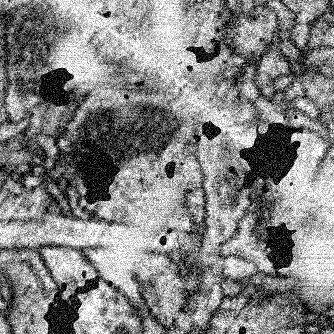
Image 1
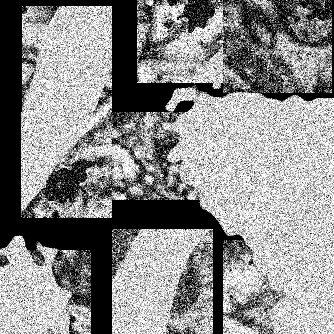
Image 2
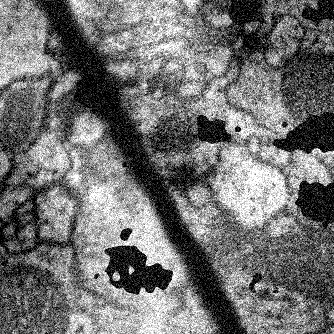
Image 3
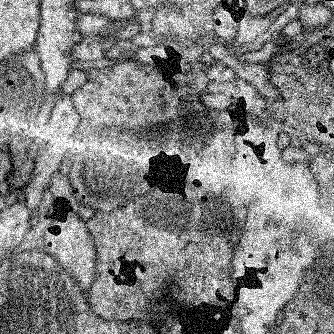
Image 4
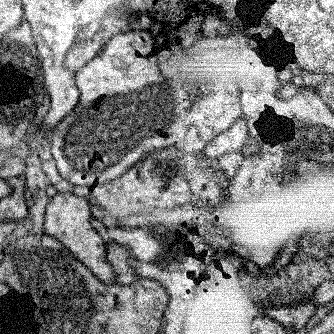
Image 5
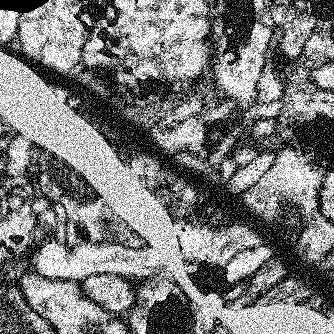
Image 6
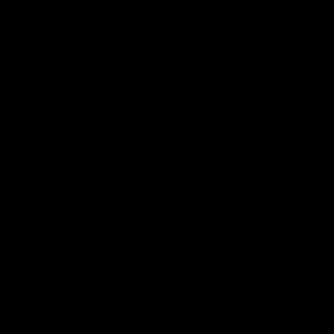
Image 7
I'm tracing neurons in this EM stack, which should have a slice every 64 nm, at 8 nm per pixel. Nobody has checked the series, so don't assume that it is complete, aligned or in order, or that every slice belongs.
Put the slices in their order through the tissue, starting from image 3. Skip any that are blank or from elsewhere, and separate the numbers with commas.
3, 4, 5, 2, 6, 1

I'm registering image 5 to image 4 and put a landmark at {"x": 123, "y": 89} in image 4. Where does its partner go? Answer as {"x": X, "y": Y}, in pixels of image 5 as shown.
{"x": 119, "y": 59}

